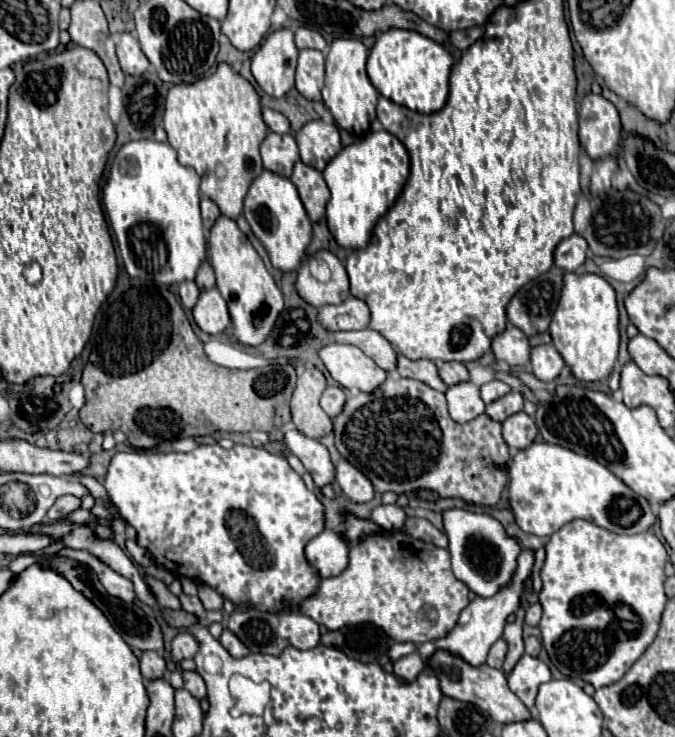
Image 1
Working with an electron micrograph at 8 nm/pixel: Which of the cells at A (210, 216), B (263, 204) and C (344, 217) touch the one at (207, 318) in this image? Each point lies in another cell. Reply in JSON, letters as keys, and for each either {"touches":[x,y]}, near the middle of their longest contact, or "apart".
{"A":"apart","B":"apart","C":"apart"}

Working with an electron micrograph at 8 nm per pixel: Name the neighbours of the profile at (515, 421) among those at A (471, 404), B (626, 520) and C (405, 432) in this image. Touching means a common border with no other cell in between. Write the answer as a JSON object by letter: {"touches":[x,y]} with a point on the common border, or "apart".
{"A":"apart","B":{"touches":[525,447]},"C":{"touches":[504,438]}}

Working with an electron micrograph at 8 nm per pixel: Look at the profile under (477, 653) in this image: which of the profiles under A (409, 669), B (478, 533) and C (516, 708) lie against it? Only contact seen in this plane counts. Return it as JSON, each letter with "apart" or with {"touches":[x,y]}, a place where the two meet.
{"A":{"touches":[421,657]},"B":{"touches":[510,580]},"C":{"touches":[456,657]}}

